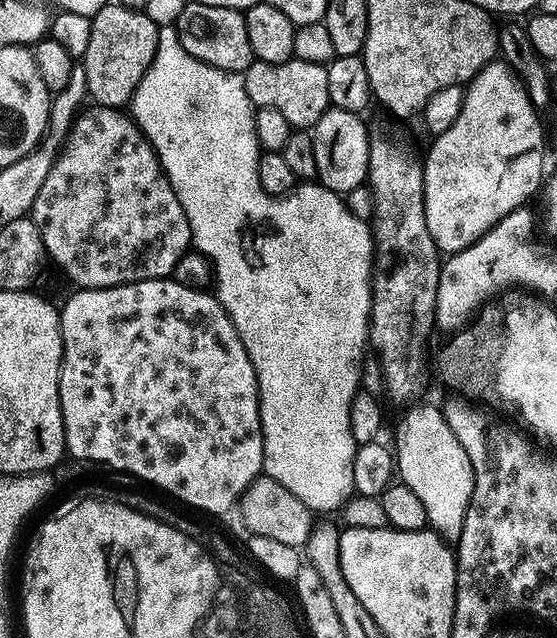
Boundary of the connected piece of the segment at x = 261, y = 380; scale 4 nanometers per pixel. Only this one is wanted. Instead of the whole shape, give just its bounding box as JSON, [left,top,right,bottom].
[128,25,374,512]

